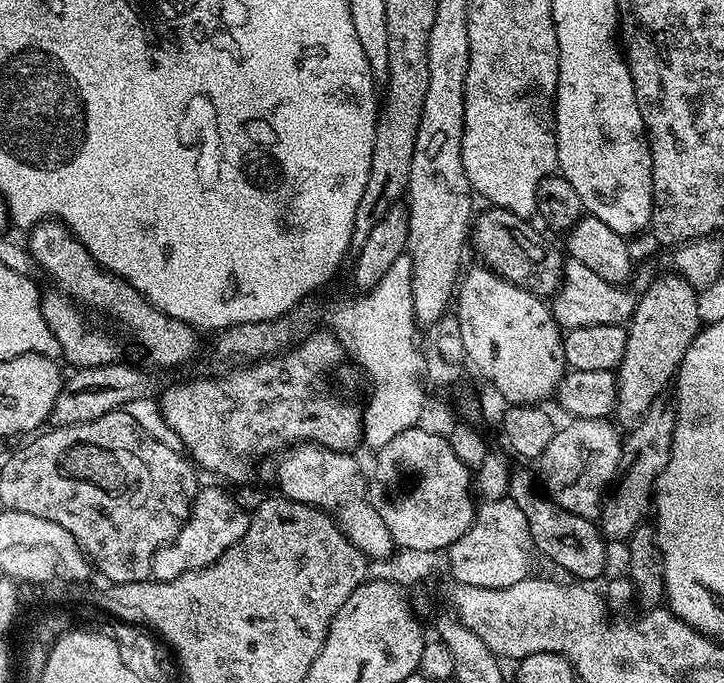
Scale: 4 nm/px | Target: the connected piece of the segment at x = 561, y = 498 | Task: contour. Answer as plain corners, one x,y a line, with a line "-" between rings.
608,418
573,419
568,423
572,424
566,425
565,428
563,425
556,431
550,446
546,446
546,450
540,455
538,467
544,475
543,491
557,506
564,508
570,514
595,521
606,499
604,487
608,483
611,485
617,479
618,469
621,467
619,432
621,429

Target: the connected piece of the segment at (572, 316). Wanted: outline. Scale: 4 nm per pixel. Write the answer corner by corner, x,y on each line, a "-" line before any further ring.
571,258
565,259
563,283
550,304
552,316
564,330
627,325
638,305
637,297
632,297
628,290
627,287
598,278
598,274
594,274
594,270
589,270
587,266
582,266
582,262

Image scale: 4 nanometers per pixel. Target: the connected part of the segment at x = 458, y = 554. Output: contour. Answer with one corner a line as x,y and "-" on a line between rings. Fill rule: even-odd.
507,496
481,503
470,530
453,542
446,550
446,556
455,583
471,588
504,589
512,588
529,577
535,552
525,512
515,499

